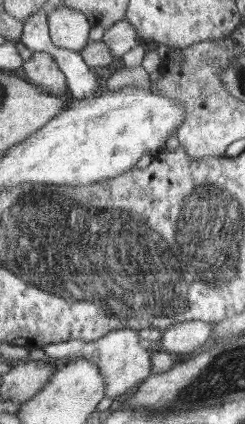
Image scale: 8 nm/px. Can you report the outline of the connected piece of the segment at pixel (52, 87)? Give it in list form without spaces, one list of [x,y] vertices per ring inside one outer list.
[[[35,52],[34,57],[29,59],[29,62],[26,62],[23,67],[32,83],[40,85],[53,97],[71,98],[66,73],[62,71],[58,61],[52,57],[52,53]]]

